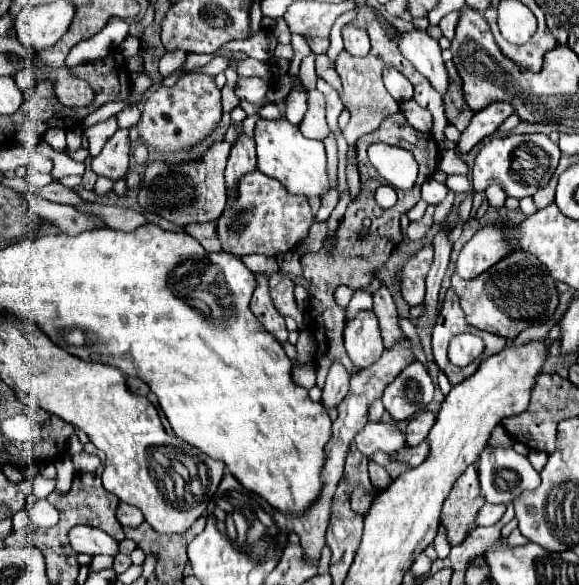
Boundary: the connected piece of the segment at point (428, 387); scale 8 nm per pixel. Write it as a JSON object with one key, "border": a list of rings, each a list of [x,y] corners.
{"border":[[[414,361],[386,387],[382,403],[394,421],[410,421],[416,413],[428,407],[432,395],[434,383],[428,371]]]}

